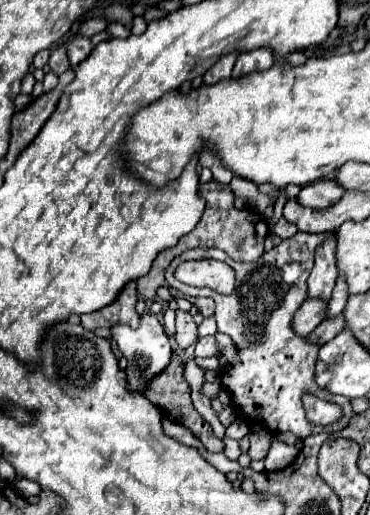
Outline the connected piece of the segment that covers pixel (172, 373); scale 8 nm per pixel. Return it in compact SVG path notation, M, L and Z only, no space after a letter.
M172 354L170 364L168 364L160 374L156 374L154 380L148 382L148 386L142 390L142 394L144 394L154 406L158 406L160 412L162 412L166 418L170 418L170 420L174 420L174 422L186 426L188 430L192 430L192 432L202 440L202 444L204 444L210 452L220 452L220 450L224 450L224 442L214 436L212 428L202 420L202 416L196 412L196 408L194 408L194 404L192 404L192 400L190 400L190 384L188 384L186 378L184 378L184 362L182 362L182 358L180 358L178 354Z

